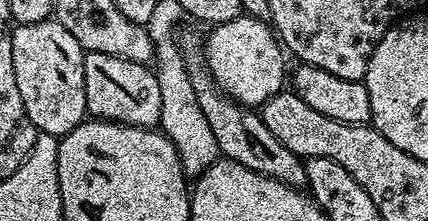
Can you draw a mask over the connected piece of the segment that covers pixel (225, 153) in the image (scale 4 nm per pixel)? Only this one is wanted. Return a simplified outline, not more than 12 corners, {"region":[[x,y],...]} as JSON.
{"region":[[177,37],[221,155],[290,187],[305,161],[214,83],[204,40]]}

